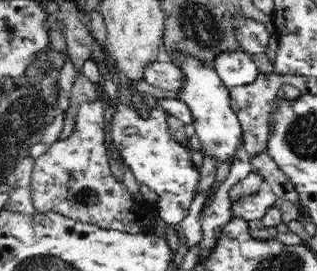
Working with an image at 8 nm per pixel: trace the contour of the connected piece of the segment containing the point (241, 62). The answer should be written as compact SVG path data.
M231 51L217 57L213 70L229 89L250 86L259 75L253 57L243 51Z

